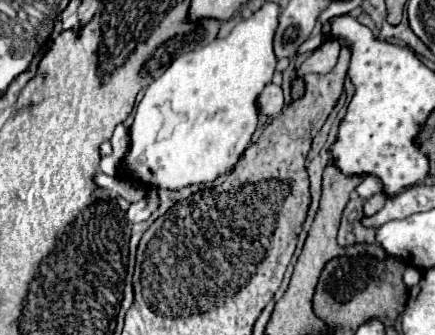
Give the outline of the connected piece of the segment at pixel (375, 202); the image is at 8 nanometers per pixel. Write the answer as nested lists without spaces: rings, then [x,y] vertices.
[[[378,193],[378,195],[370,197],[370,199],[364,203],[364,213],[366,213],[366,215],[376,213],[376,211],[384,205],[384,201],[386,201],[386,195],[384,195],[384,193]]]

